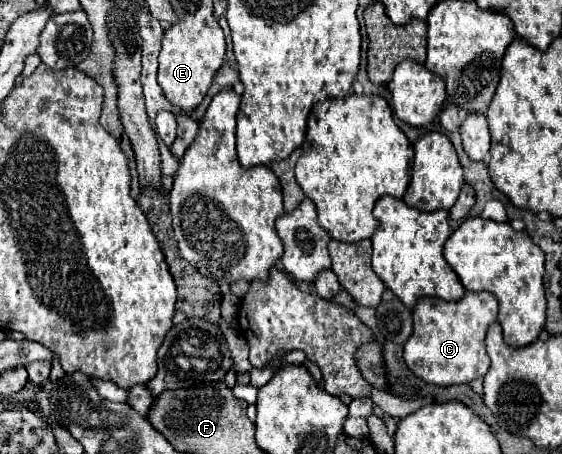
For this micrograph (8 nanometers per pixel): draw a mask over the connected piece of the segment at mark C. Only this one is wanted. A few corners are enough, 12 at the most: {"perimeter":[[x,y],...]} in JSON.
{"perimeter":[[423,298],[405,342],[409,370],[435,386],[489,370],[497,298]]}

